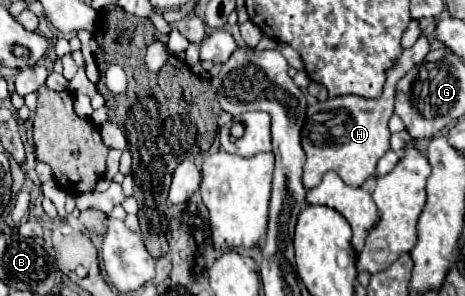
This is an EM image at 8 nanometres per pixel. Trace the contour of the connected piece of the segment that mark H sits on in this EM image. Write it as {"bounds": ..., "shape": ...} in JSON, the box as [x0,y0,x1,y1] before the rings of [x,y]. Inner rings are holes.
{"bounds":[302,37,428,189],"shape":[[[420,37],[414,47],[406,49],[400,59],[386,69],[386,83],[378,99],[366,99],[358,95],[342,95],[328,101],[318,101],[306,111],[302,127],[302,147],[306,151],[304,163],[304,187],[312,189],[322,181],[326,171],[336,171],[350,187],[360,187],[368,177],[374,177],[378,159],[390,149],[388,119],[393,114],[396,85],[416,63],[428,53],[428,39]]]}

